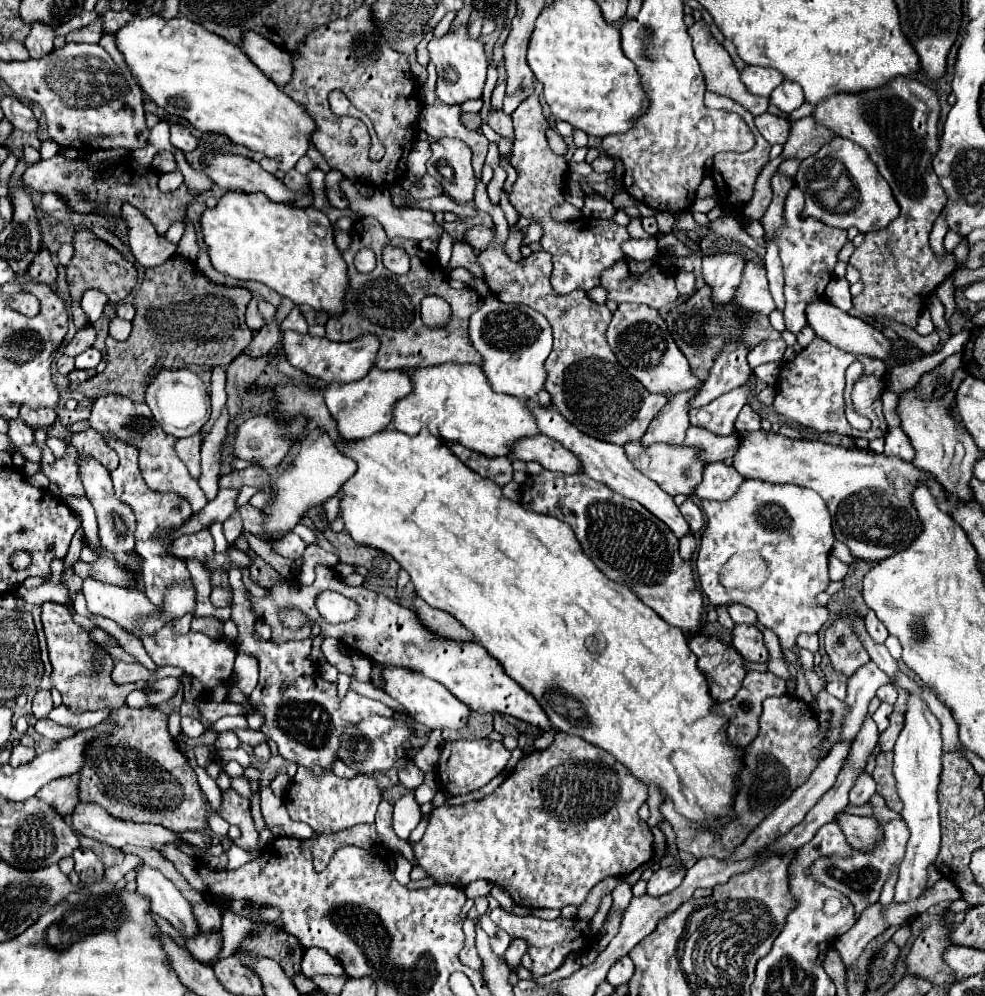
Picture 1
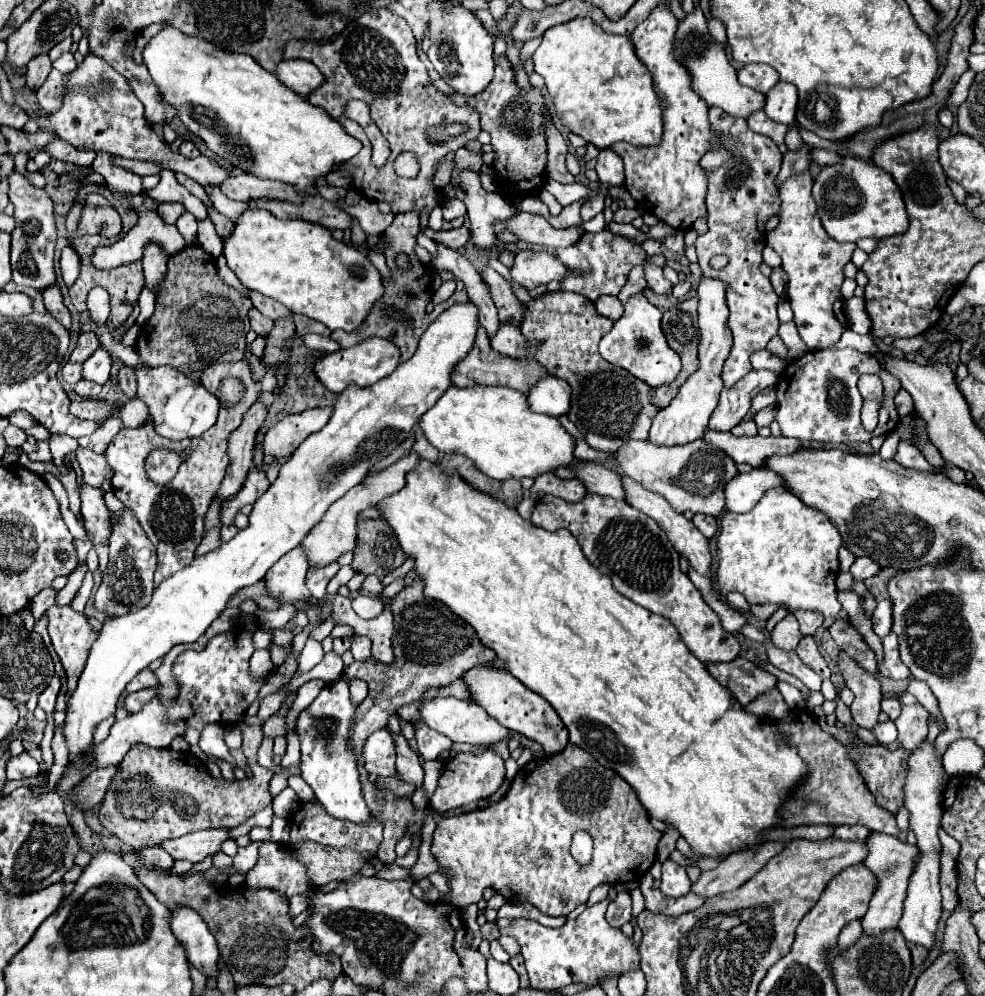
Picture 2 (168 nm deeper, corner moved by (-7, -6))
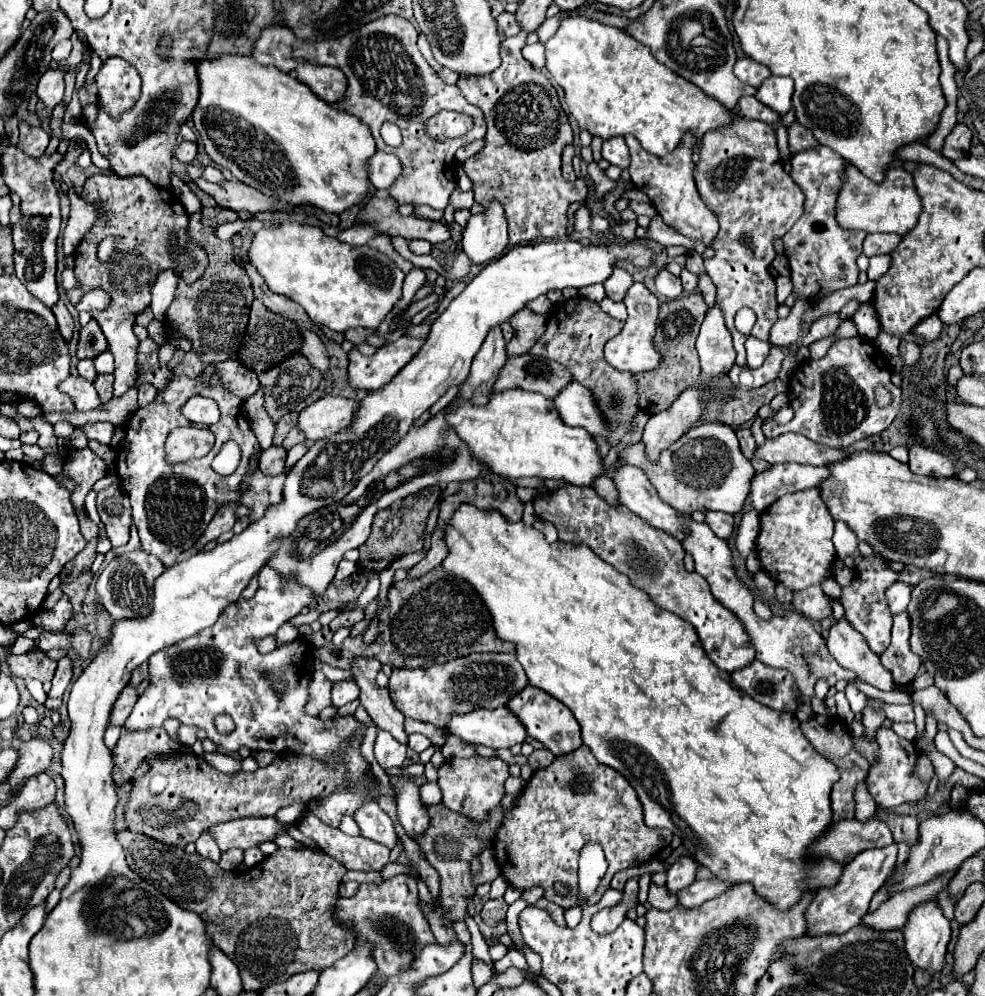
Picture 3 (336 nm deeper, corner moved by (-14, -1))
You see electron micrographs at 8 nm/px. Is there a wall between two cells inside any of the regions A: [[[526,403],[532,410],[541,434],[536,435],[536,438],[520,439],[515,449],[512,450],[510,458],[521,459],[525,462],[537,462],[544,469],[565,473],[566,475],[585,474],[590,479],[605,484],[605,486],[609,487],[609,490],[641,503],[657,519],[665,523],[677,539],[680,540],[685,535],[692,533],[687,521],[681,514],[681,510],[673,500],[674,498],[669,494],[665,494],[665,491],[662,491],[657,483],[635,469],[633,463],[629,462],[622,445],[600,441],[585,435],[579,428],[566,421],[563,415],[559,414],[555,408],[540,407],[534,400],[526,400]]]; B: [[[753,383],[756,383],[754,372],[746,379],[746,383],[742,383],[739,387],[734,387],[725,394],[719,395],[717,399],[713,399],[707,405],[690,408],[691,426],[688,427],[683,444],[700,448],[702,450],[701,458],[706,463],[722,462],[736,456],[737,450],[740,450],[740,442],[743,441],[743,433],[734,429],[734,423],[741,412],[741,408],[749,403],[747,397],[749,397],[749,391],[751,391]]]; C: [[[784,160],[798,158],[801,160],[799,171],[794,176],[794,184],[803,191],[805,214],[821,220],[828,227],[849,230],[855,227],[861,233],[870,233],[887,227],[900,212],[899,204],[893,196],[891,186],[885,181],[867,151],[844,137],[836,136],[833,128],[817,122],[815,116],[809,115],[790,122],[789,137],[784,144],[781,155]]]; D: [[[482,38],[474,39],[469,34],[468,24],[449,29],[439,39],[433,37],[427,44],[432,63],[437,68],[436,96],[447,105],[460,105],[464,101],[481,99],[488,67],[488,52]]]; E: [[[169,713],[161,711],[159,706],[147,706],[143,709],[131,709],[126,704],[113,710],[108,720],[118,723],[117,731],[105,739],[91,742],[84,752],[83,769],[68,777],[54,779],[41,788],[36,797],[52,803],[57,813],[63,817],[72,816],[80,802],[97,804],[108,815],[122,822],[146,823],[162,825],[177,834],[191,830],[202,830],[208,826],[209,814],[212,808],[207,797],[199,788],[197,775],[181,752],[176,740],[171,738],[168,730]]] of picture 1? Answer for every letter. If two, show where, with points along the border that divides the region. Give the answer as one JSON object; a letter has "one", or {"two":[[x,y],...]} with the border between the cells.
{"A":{"two":[[541,434],[550,436],[567,447],[583,465],[584,473]]},"B":{"two":[[691,425],[701,426],[721,435],[726,435],[736,430]]},"C":{"two":[[836,137],[818,150],[801,160]]},"D":"one","E":{"two":[[80,772],[78,783],[80,801]]}}

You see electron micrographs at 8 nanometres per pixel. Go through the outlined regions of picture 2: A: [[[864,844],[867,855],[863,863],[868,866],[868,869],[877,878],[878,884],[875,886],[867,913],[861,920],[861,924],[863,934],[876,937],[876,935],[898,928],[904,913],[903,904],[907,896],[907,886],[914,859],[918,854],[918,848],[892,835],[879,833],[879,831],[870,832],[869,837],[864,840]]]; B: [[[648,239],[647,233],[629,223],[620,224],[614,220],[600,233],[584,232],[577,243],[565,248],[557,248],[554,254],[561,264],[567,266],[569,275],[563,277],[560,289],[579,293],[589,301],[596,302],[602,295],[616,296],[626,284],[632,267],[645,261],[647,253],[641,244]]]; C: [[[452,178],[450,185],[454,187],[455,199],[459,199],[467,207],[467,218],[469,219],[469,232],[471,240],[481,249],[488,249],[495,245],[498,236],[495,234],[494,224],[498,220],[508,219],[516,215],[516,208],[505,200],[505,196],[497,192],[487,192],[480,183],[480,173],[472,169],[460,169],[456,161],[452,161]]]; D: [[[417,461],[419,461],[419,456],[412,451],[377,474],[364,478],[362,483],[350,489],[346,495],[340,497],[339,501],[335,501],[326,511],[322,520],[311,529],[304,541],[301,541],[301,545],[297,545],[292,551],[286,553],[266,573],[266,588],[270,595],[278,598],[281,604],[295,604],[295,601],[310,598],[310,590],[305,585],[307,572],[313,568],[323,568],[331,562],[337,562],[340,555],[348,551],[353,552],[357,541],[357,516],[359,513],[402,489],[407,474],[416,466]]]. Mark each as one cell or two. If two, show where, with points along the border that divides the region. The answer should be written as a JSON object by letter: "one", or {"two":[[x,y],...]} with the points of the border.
{"A":"one","B":{"two":[[606,228],[615,234],[627,236],[640,244]]},"C":"one","D":{"two":[[301,545],[307,557],[310,570]]}}

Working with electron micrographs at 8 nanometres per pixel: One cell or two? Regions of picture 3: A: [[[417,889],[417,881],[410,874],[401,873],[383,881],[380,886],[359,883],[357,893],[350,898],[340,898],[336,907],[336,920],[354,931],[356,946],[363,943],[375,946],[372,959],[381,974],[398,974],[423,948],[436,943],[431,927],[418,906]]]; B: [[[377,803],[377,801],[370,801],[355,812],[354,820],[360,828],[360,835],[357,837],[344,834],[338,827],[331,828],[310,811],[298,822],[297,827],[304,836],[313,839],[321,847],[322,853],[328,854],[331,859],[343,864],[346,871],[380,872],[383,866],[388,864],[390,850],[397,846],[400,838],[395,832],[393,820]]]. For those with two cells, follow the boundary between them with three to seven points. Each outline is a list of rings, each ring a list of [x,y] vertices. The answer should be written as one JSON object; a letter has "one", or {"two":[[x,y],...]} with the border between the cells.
{"A":"one","B":{"two":[[360,835],[382,843],[389,851]]}}

